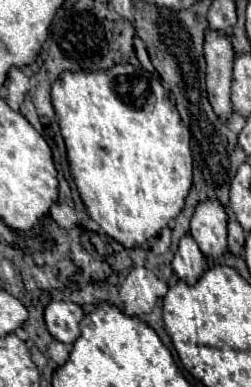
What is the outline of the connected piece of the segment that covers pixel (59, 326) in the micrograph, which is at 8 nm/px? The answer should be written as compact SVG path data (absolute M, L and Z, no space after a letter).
M49 302L45 308L45 324L51 336L63 344L73 344L79 338L79 322L85 312L73 302Z

